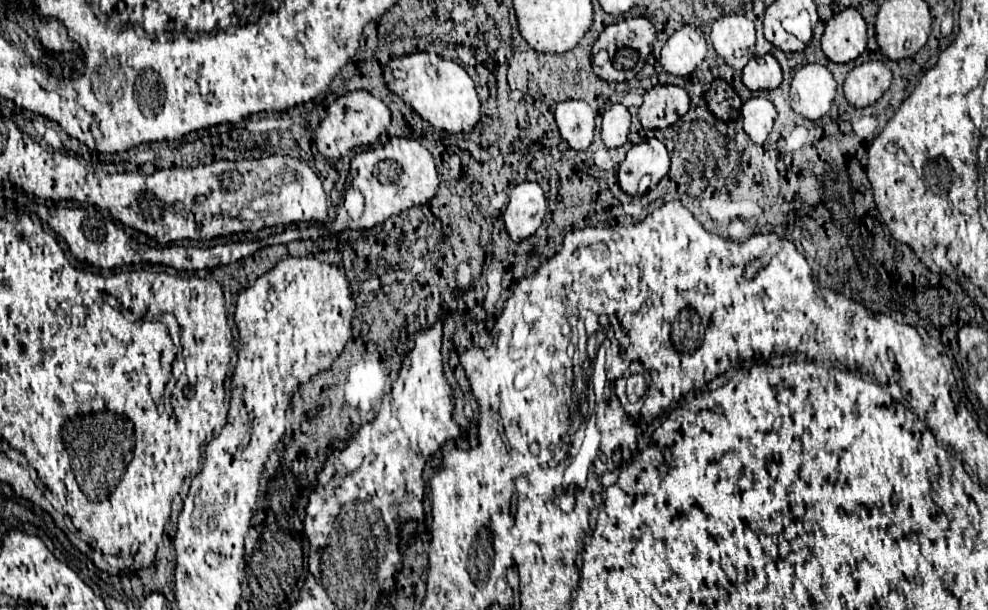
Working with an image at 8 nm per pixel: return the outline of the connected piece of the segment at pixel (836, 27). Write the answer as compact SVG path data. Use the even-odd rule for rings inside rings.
M844 9L826 23L820 39L822 51L832 63L850 63L866 49L866 23L856 9Z

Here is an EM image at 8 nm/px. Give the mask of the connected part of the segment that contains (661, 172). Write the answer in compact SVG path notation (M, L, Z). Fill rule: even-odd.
M648 139L640 145L634 145L628 153L624 163L620 165L618 171L618 181L624 193L636 195L638 191L638 181L644 175L652 177L652 185L656 185L670 169L670 157L658 139Z

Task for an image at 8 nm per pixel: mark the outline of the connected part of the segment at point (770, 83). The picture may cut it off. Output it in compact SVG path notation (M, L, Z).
M772 55L752 57L742 71L742 83L752 91L770 91L782 83L782 69Z

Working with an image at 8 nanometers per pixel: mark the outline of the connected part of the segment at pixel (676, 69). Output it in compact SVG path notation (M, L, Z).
M684 25L662 47L660 65L666 73L686 77L704 61L704 57L706 57L704 33L694 25Z

